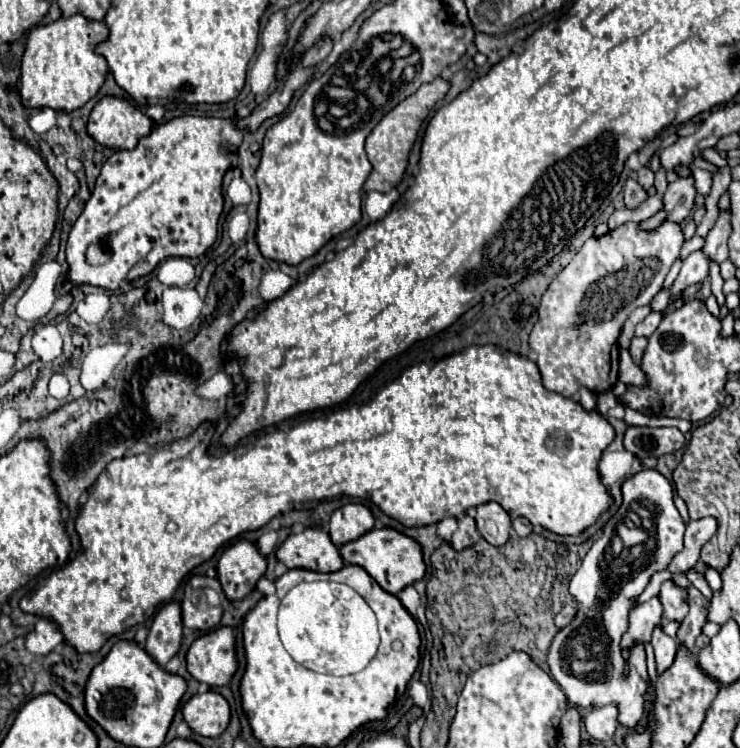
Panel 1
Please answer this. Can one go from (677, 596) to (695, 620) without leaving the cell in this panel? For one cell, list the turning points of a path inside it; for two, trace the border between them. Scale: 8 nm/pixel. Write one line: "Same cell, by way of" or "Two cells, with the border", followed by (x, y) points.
Two cells, with the border (672, 579), (677, 585), (684, 587), (688, 591), (688, 604), (690, 605), (690, 609), (687, 613), (687, 616), (683, 619), (683, 621), (680, 622)

